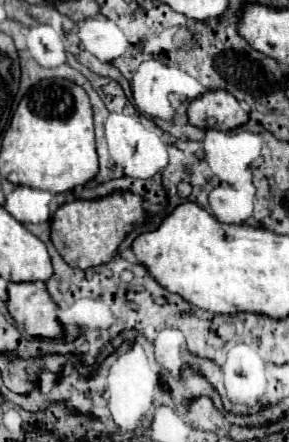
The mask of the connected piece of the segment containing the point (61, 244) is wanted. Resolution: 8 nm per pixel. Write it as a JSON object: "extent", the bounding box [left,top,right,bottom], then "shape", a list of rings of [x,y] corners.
{"extent":[51,193,147,269],"shape":[[[111,193],[103,199],[95,201],[73,201],[65,203],[57,209],[53,219],[51,241],[59,255],[77,269],[97,267],[101,263],[109,263],[115,257],[121,241],[147,219],[147,211],[143,207],[143,197],[135,193]]]}

